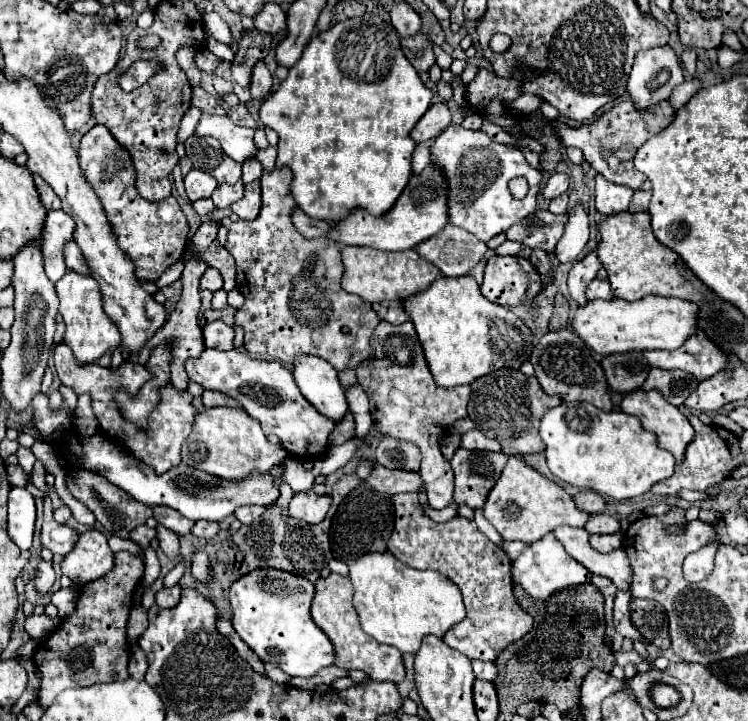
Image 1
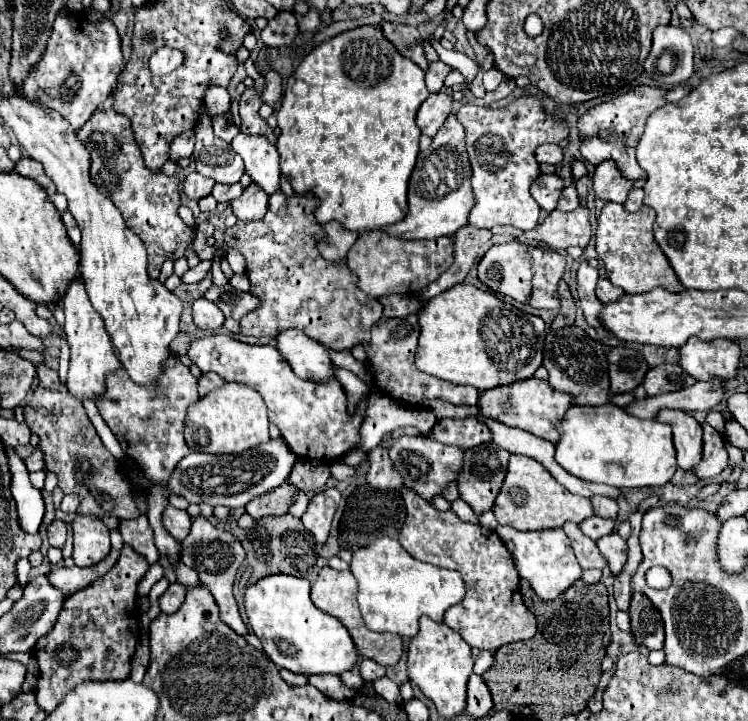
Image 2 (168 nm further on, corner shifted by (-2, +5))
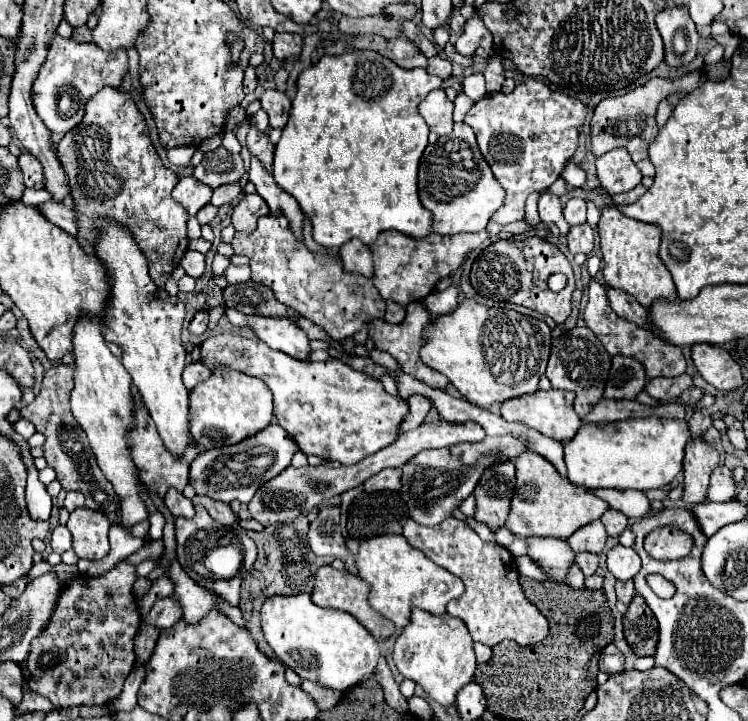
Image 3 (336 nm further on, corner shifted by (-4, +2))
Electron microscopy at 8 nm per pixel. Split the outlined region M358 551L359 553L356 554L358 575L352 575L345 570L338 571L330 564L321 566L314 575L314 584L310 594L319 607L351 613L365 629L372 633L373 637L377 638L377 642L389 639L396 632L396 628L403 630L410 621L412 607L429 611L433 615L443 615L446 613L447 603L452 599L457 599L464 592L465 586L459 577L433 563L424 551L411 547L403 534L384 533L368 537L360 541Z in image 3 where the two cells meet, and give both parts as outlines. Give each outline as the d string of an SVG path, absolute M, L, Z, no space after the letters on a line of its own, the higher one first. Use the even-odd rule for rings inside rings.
M384 533L368 537L360 541L358 551L358 577L370 586L368 601L373 609L391 620L395 628L403 630L409 623L412 607L443 615L447 603L464 592L465 586L459 577L433 563L424 551L411 547L403 534Z
M324 565L319 567L314 575L314 584L312 587L312 600L319 607L337 609L351 613L357 621L365 629L369 630L373 637L377 638L377 642L386 641L390 636L394 635L395 625L391 620L387 620L377 610L373 609L372 604L369 603L368 597L370 593L370 586L358 575L352 575L347 571L334 569L332 565Z

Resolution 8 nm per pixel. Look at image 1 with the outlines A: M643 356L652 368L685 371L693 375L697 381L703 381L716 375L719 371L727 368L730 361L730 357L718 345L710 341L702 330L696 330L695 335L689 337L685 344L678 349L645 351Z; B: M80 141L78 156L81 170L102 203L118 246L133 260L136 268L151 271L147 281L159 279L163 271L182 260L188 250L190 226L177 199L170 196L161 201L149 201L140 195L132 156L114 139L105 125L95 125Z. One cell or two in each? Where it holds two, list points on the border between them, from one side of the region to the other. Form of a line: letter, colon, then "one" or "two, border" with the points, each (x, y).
A: one
B: one

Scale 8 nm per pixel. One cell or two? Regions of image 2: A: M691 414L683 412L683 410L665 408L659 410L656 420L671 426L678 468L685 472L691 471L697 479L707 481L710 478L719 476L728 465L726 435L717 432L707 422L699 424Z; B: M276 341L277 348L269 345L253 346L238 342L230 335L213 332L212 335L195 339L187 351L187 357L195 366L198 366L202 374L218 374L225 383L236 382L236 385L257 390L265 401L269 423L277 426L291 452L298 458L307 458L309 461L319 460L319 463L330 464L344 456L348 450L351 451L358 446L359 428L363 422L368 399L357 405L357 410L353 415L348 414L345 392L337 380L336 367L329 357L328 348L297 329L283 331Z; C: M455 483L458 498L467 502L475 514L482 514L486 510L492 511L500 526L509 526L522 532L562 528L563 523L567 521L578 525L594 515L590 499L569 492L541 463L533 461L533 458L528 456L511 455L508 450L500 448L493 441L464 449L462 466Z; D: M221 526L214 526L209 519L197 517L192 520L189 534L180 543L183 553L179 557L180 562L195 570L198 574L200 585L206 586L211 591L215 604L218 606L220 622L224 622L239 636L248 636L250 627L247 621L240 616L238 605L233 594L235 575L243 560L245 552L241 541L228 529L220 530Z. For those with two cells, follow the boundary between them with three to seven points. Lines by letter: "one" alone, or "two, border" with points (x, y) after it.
A: two, border (700, 424), (702, 429), (701, 456), (691, 470)
B: two, border (278, 348), (278, 351), (290, 365), (290, 368), (302, 379), (323, 382), (335, 377)
C: two, border (511, 455), (508, 458), (501, 485), (494, 497), (491, 506), (492, 510)
D: one

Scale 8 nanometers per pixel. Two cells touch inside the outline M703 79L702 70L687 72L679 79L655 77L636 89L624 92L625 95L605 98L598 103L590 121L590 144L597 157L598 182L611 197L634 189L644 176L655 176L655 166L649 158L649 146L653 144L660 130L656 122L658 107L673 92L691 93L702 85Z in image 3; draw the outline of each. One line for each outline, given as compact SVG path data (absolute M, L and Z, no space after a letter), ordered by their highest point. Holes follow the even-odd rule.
M702 70L687 72L679 79L655 77L649 79L644 85L636 87L636 89L624 92L625 95L612 96L601 100L595 107L593 118L590 121L590 144L593 154L599 158L612 149L624 147L629 151L633 163L641 171L641 174L654 177L656 170L649 158L649 146L653 144L660 130L656 122L658 107L673 92L691 93L702 85L703 79Z
M624 147L612 149L601 155L597 158L596 166L598 182L611 197L634 189L644 177Z

